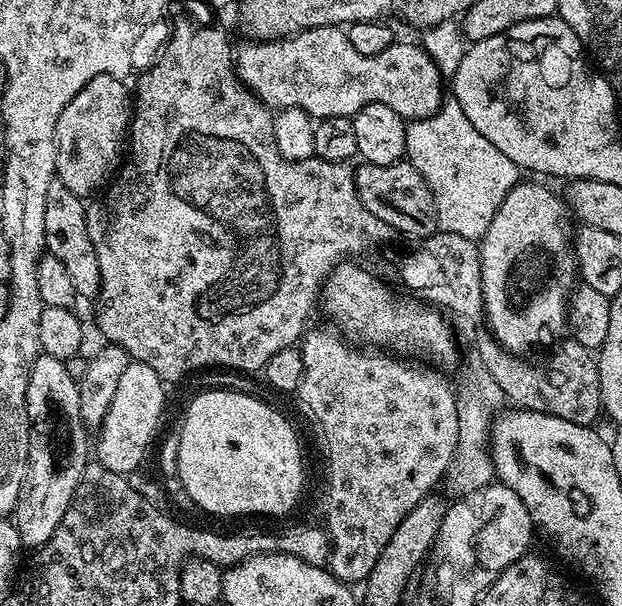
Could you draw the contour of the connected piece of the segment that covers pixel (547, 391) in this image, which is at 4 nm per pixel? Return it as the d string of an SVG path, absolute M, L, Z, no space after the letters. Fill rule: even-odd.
M177 23L174 25L173 32L170 33L169 40L165 43L165 52L158 57L157 64L137 83L135 102L132 104L132 122L127 134L127 158L123 163L125 168L121 167L115 175L117 180L113 179L104 188L105 196L102 199L94 198L92 200L94 203L90 202L85 209L87 237L91 237L91 245L95 245L95 257L99 261L99 277L101 278L101 288L95 300L97 327L106 335L104 338L108 342L123 348L129 354L130 360L143 365L151 365L151 369L155 369L155 373L159 373L159 377L169 385L173 385L176 379L183 378L188 371L197 371L200 367L234 367L237 371L260 372L267 365L267 361L271 361L271 357L279 353L279 349L294 346L306 334L305 322L308 321L313 306L315 308L318 306L321 288L325 286L325 280L328 279L333 268L346 257L373 255L376 251L381 251L382 257L397 270L398 277L410 287L408 288L410 292L422 291L426 295L424 298L430 304L441 309L447 307L462 315L463 318L469 319L471 326L477 327L473 331L473 343L477 346L478 357L481 358L482 365L480 366L484 374L490 375L495 385L499 385L502 396L508 402L509 399L513 402L510 404L514 408L535 413L547 413L551 417L563 417L563 421L575 421L575 425L584 427L596 424L597 415L600 416L602 410L599 369L594 352L579 345L579 341L572 337L565 337L548 352L549 359L543 360L541 367L532 367L528 358L506 351L494 339L486 326L480 246L474 240L459 237L459 233L442 230L438 230L427 239L410 241L402 237L394 227L387 225L387 221L379 221L379 217L375 217L375 213L371 213L371 209L367 209L367 205L359 201L357 176L349 163L323 161L316 157L294 163L289 159L284 159L275 141L273 117L274 112L266 107L238 77L234 44L229 44L228 37L219 28L208 27L205 23Z

